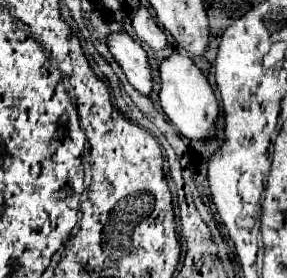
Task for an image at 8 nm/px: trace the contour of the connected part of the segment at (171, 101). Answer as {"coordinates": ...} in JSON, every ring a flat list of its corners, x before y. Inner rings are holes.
{"coordinates":[[172,51,170,57,162,59,158,67,160,75,160,105,168,119,174,123,174,127,188,139,208,139,214,137,212,125,218,117,218,101,212,93,212,87,206,79,206,75,198,69,194,59,186,55,184,51]]}

